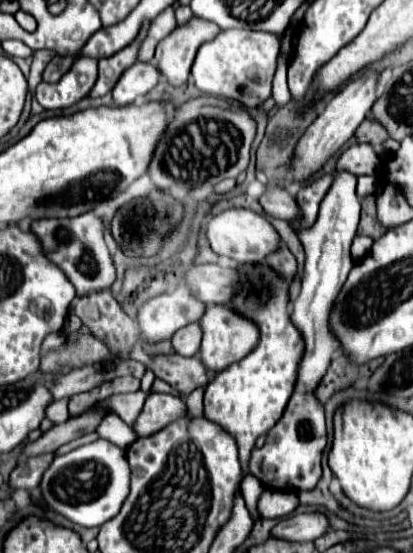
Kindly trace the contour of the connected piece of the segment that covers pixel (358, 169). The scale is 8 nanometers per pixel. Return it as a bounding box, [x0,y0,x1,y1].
[336,144,382,176]

